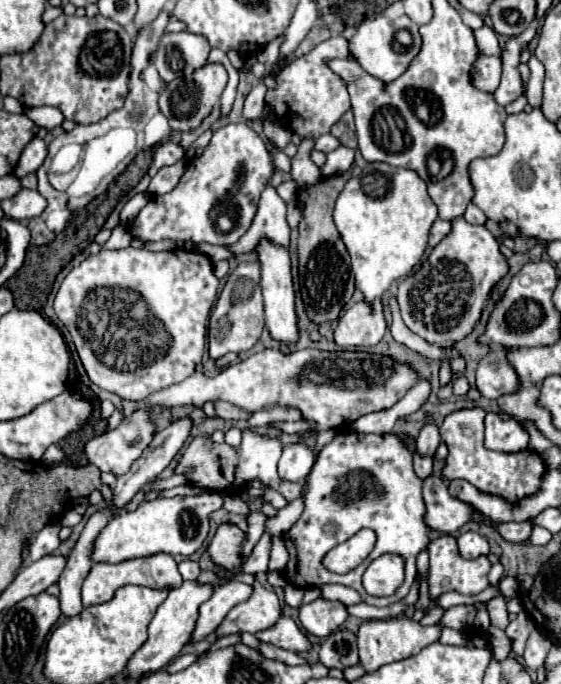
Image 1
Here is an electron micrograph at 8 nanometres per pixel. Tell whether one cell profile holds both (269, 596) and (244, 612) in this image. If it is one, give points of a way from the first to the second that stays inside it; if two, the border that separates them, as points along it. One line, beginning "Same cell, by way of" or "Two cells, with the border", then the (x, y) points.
Same cell, by way of (252, 604)

